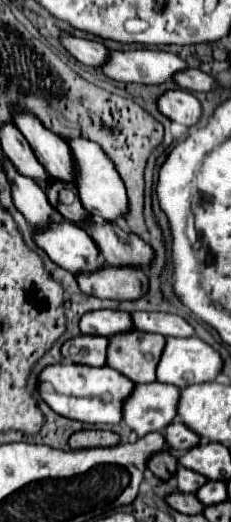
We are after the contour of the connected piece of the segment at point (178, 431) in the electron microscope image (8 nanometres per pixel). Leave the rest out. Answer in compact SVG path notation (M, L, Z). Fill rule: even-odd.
M173 420L165 428L165 442L167 442L171 454L175 458L179 458L199 442L199 436L193 430L189 430L181 420Z

